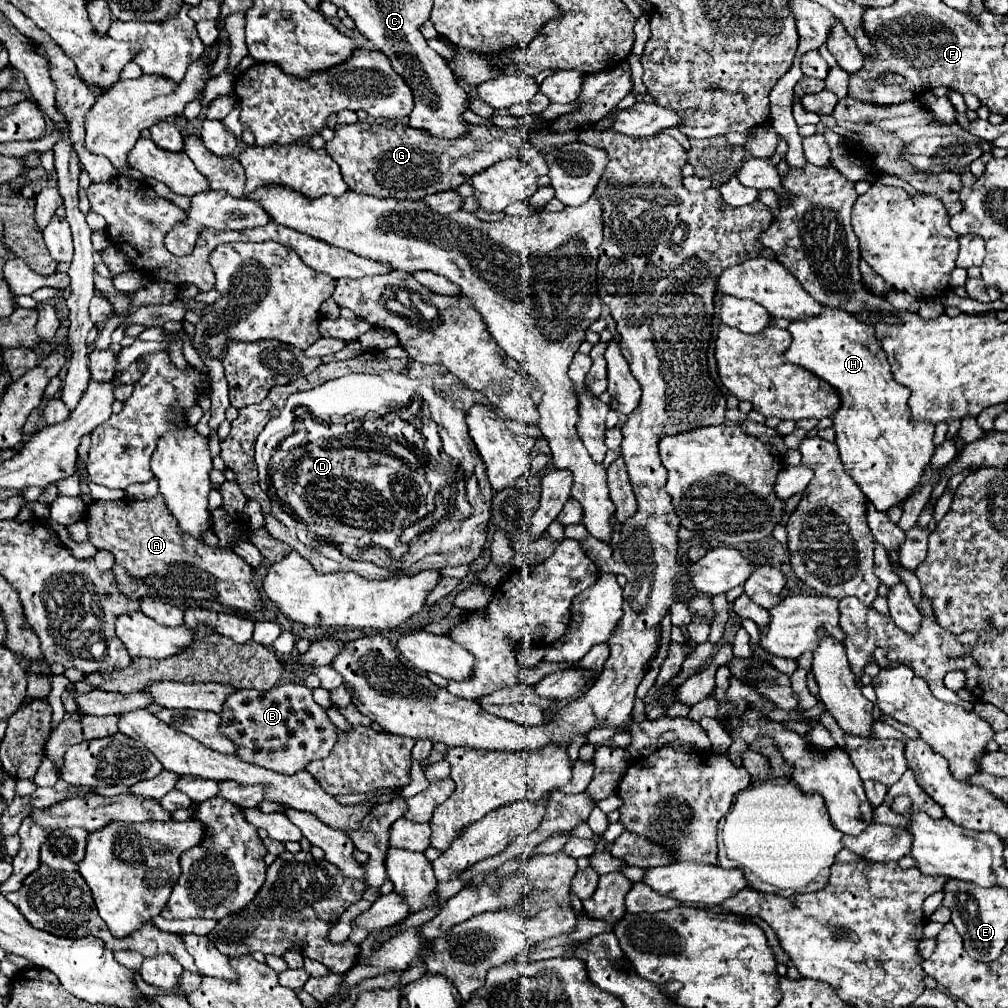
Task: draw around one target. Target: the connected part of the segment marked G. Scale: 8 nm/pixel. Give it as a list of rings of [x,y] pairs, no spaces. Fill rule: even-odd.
[[[354,122],[336,126],[336,136],[326,148],[340,166],[340,174],[350,190],[376,198],[422,200],[428,194],[456,190],[474,174],[504,158],[520,158],[520,152],[526,148],[522,132],[526,130],[470,126],[468,136],[462,136],[462,140],[444,140],[400,122]]]

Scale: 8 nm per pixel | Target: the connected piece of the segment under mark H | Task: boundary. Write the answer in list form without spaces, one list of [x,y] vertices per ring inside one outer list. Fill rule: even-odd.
[[[824,308],[824,312],[812,320],[790,322],[788,332],[792,334],[792,344],[788,352],[784,352],[784,360],[810,370],[812,374],[834,386],[840,394],[842,406],[834,416],[834,430],[844,470],[848,472],[848,476],[854,478],[854,482],[860,486],[860,490],[878,512],[888,512],[896,504],[902,504],[920,484],[920,478],[930,466],[930,460],[936,452],[936,446],[932,442],[934,424],[918,422],[912,418],[906,404],[910,396],[908,388],[896,384],[886,356],[876,356],[880,352],[880,344],[874,338],[874,328],[870,324],[860,324],[854,316],[846,312]]]

